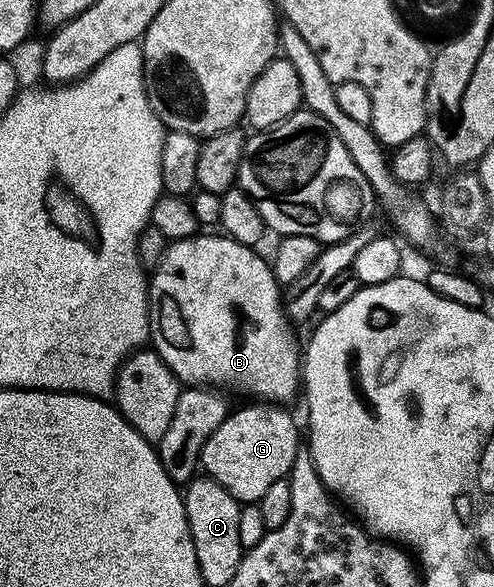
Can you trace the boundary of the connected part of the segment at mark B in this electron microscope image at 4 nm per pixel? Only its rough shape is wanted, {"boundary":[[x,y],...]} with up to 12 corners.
{"boundary":[[175,239],[148,283],[183,385],[277,400],[300,339],[274,268]]}

